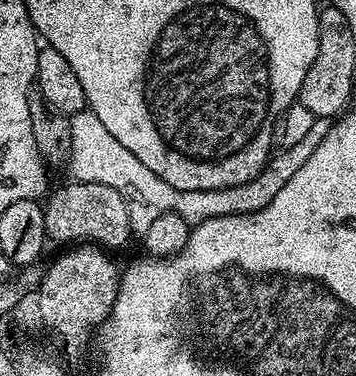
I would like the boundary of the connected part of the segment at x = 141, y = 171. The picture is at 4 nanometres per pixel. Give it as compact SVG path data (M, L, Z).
M98 125L95 132L97 134L74 133L73 153L71 155L71 167L73 166L72 177L78 182L94 182L95 184L107 184L107 188L115 188L119 196L129 206L129 219L134 231L138 235L144 236L147 228L160 215L166 212L181 215L186 222L196 224L204 218L214 218L224 214L252 214L255 210L261 210L272 198L307 164L311 152L319 148L323 140L323 133L314 132L303 136L303 140L295 140L288 143L284 148L278 149L276 153L266 162L264 168L243 186L228 186L222 190L191 190L183 191L171 188L167 180L159 180L151 168L146 168L139 159L135 157L135 152L127 152L107 128Z

